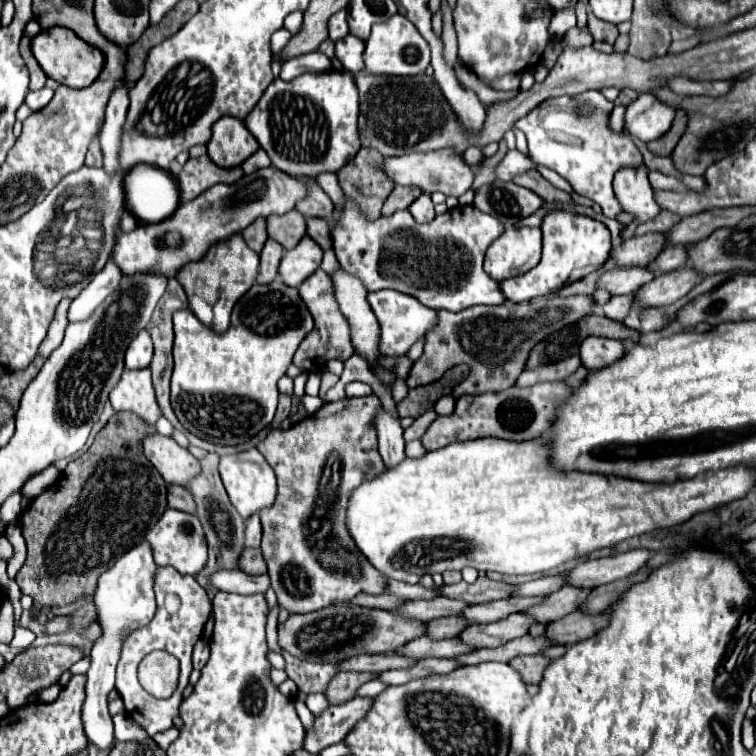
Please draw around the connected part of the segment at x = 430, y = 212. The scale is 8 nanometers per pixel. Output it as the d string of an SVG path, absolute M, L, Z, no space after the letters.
M422 194L418 200L414 200L408 210L410 210L410 214L414 216L416 222L430 222L436 216L434 214L434 204L432 204L428 194Z

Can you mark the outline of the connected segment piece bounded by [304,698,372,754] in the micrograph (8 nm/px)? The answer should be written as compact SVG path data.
M352 698L338 706L328 706L320 716L314 718L310 730L306 730L304 748L318 754L322 748L342 742L352 726L368 712L372 698Z

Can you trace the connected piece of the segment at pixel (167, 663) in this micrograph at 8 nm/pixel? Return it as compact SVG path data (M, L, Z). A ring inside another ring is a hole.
M152 652L150 658L144 658L140 662L138 672L140 672L140 684L144 688L150 688L150 694L156 698L170 698L178 686L178 662L168 652Z

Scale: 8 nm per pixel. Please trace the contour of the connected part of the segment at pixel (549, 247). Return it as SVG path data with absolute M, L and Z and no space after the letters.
M550 210L544 216L540 228L542 228L542 236L544 236L540 264L520 276L500 282L500 288L506 296L506 300L510 300L510 302L524 302L524 300L532 300L534 296L558 292L564 284L572 284L572 282L580 280L582 276L594 272L608 260L608 254L612 248L610 230L602 222L598 222L590 216L566 212L566 210Z

